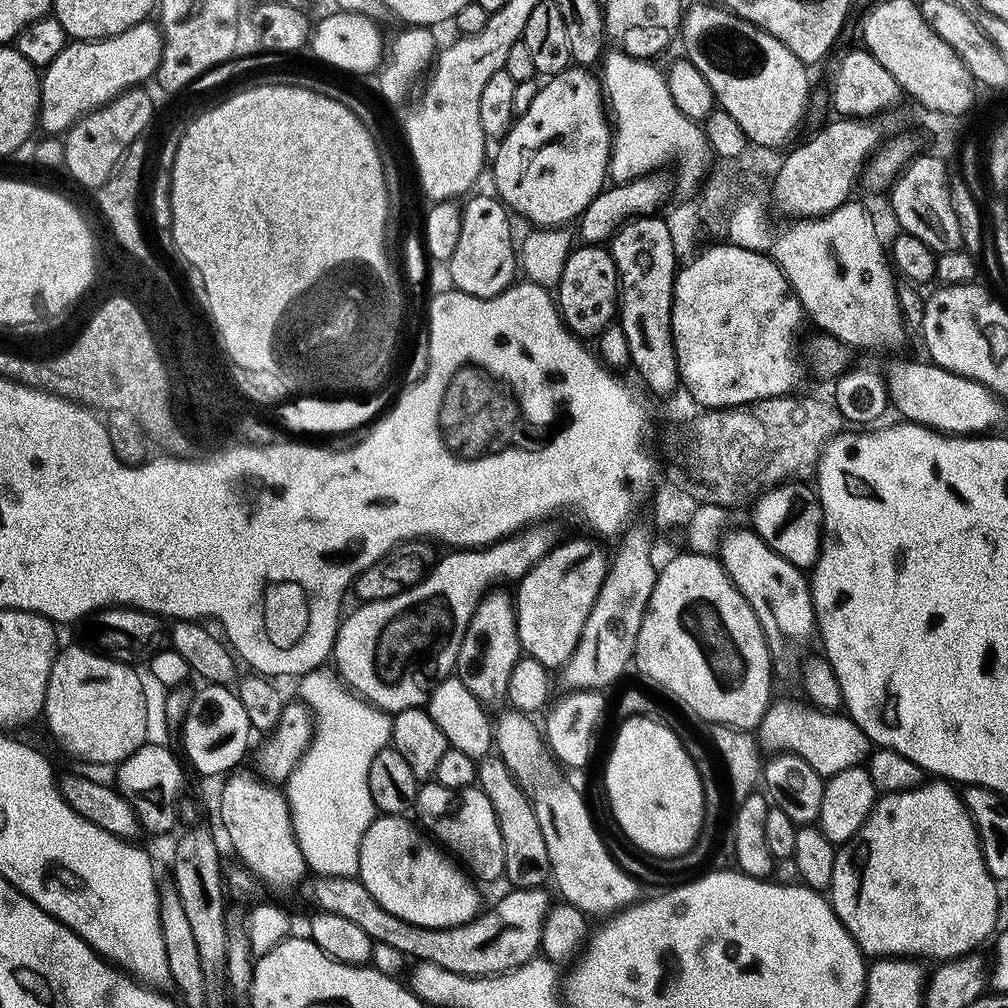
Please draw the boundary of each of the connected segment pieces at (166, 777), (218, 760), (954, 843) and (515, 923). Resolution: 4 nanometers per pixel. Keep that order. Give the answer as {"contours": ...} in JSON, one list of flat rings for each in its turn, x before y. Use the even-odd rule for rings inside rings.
{"contours":[[[146,742,115,769,114,787,136,812,140,827,147,832,164,832,174,822,174,809,184,791,184,768,181,757,160,744]],[[205,683,203,687,197,691,186,715,182,731,184,738,182,756,190,768,192,763,194,771,201,772,204,776,223,777,239,769,236,767,243,762,244,755,248,752,248,743,254,736,254,729,245,707,229,685]],[[932,778,917,788,905,792,890,792,877,799,872,813,855,836,847,844,836,848,834,858,834,878,830,889,830,903,834,914,846,926,850,938,860,947,861,952,868,958,925,958,929,956,932,962,956,960,960,956,977,951,984,939,991,937,997,931,996,919,1000,916,1000,896,996,893,997,880,990,874,980,849,980,835,976,833,976,824,964,805,963,795,955,792,953,785,943,778]],[[320,876,317,881,312,888,317,909,350,918,350,922,362,926,377,945,385,944,404,956,413,956,413,961,430,962,459,976,494,976,498,972,509,972,541,951,540,936,550,907,543,887,512,888,489,912,481,911,475,920,456,928,427,928,406,922,378,906,374,894,366,890,359,878]]]}

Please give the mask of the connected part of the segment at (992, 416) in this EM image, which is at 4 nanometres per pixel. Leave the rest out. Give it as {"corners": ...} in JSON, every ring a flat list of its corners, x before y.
{"corners":[[892,358,883,368,880,368,886,381,889,403,894,410,896,408,903,415,901,417,905,421,922,424,946,434,972,436,993,431,995,429,993,427,1003,420,1005,405,987,385,956,375,933,362,924,362,906,358]]}

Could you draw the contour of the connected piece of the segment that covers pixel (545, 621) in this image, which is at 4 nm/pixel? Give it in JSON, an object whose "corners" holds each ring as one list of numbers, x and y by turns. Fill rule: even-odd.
{"corners":[[580,536,565,544,557,543,520,577,514,588,516,625,520,647,531,659,549,670,563,669,578,646,582,626,598,598,609,563,609,553,604,553,598,541]]}

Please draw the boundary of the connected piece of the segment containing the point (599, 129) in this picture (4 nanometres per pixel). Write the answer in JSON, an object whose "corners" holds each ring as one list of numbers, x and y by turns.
{"corners":[[569,66,560,72,558,75,543,81,544,85,536,92,536,97,528,104,528,109,521,111,519,115,515,117,514,123,510,131,508,131,503,138,499,141,500,149,496,152,496,161,491,161,490,172,492,168,492,180,496,183,496,189,494,189,495,195,499,197,501,201,513,213,516,212,520,216,525,216,526,219,532,223,532,226,568,226,571,225,577,218,581,217,583,212,606,184,606,177,609,175,609,156,612,154,613,143,613,129,610,127,609,117,606,115,606,96,602,91,602,84,599,79,596,80,591,76,589,69,584,66]]}

